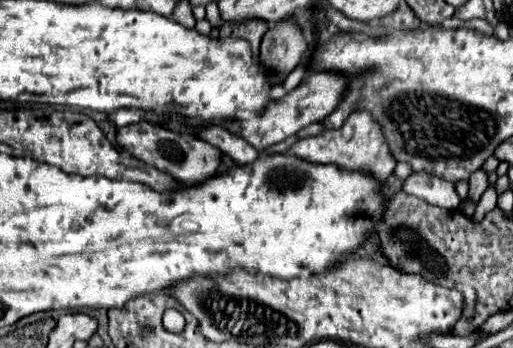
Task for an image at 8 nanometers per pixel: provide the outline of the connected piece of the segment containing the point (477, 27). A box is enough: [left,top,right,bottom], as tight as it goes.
[464,19,494,35]

